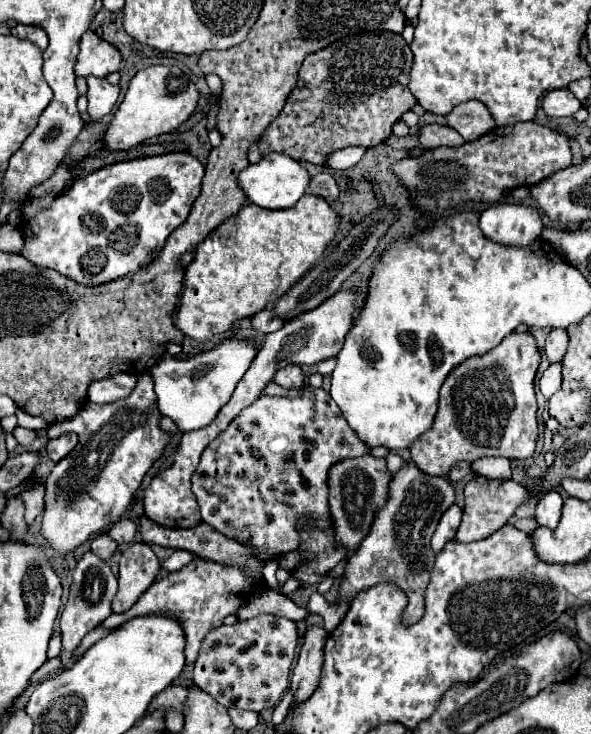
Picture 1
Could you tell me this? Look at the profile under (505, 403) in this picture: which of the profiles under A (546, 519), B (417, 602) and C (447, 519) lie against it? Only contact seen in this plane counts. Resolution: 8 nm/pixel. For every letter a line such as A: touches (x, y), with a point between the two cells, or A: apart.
A: apart
B: touches (424, 471)
C: apart

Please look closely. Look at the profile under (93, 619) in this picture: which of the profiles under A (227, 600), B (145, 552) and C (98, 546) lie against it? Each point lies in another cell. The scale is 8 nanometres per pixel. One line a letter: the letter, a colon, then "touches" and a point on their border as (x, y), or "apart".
A: touches (90, 631)
B: touches (114, 595)
C: touches (98, 555)

